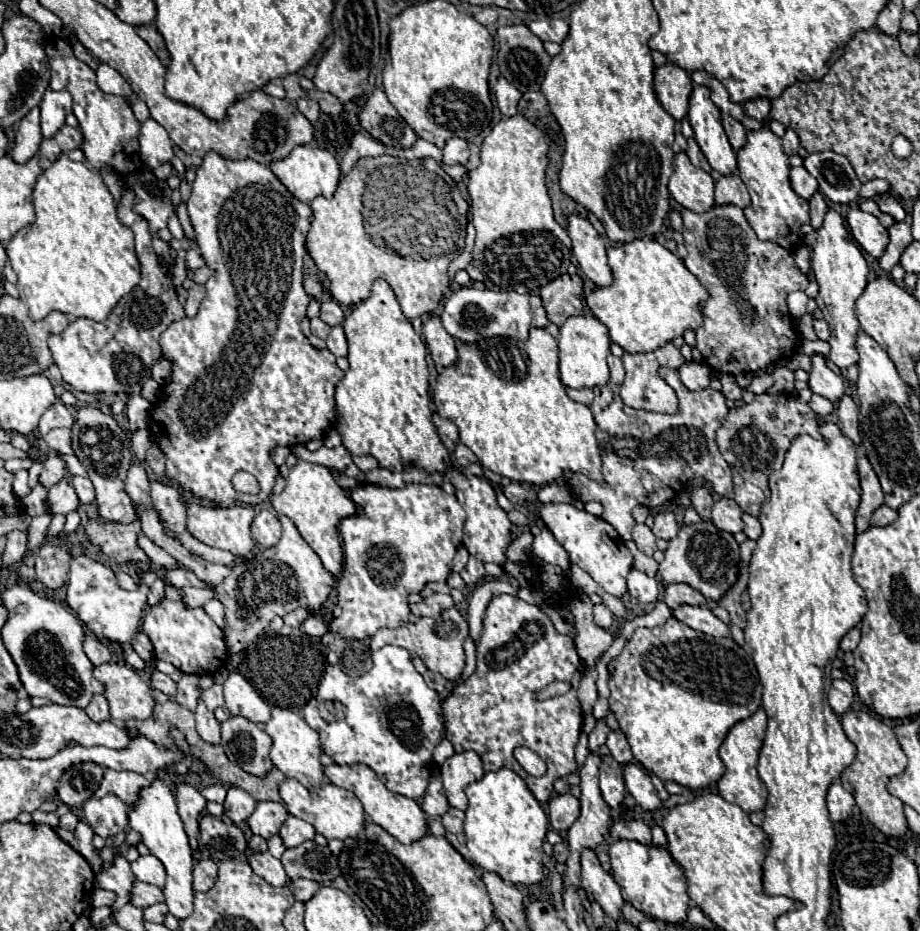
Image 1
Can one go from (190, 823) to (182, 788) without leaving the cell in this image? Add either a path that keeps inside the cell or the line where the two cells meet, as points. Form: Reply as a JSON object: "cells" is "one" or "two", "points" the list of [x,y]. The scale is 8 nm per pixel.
{"cells":"one","points":[[186,818]]}

